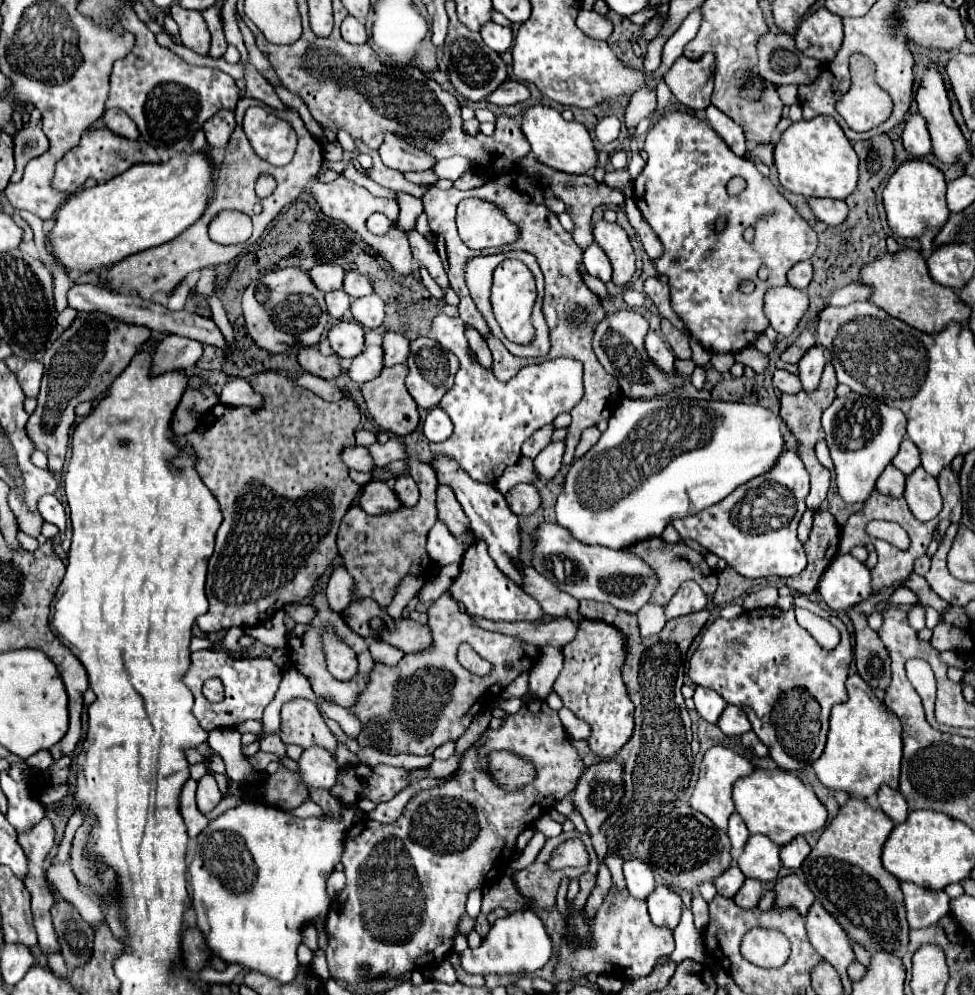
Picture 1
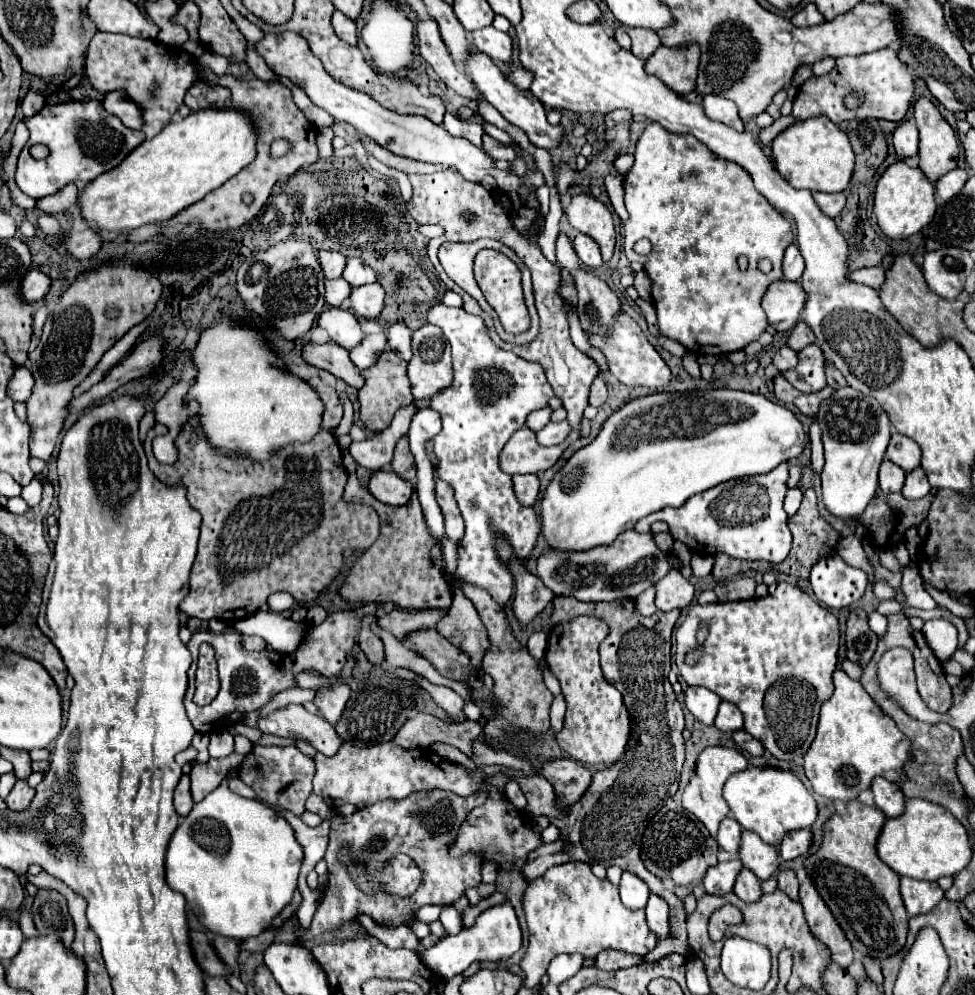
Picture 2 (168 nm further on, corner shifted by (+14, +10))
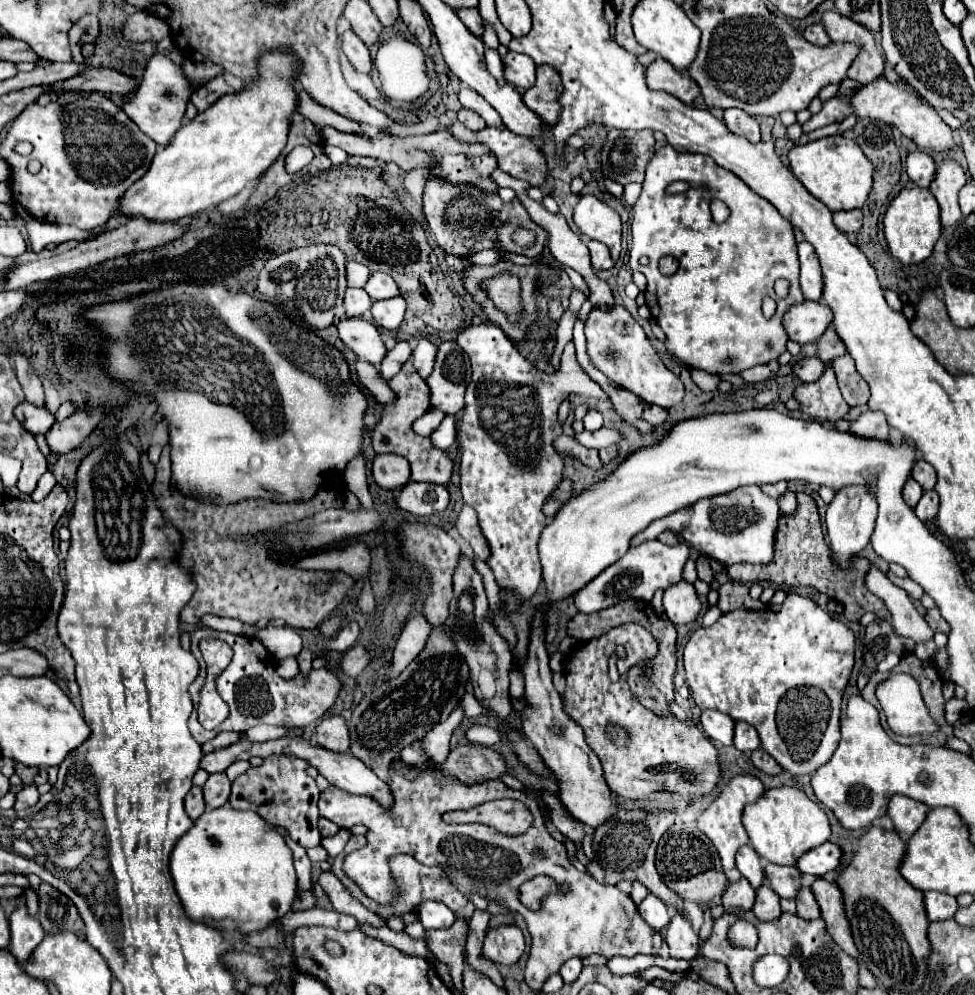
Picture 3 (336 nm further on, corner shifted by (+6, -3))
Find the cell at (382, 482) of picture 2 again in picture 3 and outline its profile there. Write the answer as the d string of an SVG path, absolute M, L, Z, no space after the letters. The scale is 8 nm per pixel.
M409 481L401 489L397 497L397 505L413 515L443 513L449 505L449 491L445 485Z

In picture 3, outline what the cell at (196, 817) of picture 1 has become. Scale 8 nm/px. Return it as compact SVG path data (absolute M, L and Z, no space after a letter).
M197 785L191 787L191 791L185 797L185 811L193 821L205 811L205 801L203 801L203 789L201 787L197 787Z

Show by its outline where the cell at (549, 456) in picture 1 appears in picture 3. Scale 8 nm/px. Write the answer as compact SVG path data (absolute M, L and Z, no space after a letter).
M601 429L601 431L595 431L595 433L589 433L589 431L583 431L579 435L575 435L575 439L589 447L589 449L603 449L603 447L609 447L609 445L617 445L619 441L625 439L625 435L617 429Z

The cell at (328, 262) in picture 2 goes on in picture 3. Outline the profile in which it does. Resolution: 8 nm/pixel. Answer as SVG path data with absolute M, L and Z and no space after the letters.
M357 261L347 263L347 285L349 287L363 287L371 277L371 269Z

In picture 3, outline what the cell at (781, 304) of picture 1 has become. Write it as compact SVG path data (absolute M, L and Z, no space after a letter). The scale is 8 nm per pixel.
M803 301L799 305L793 305L785 317L783 325L789 337L801 345L805 343L815 343L821 333L831 325L833 313L827 305L823 303L813 303L813 301Z

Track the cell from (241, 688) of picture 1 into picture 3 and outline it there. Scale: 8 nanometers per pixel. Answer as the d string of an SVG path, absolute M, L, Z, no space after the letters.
M199 627L199 629L191 631L189 635L191 635L191 653L197 653L199 641L203 637L215 637L215 639L227 641L235 651L233 661L229 663L229 667L215 681L217 693L229 705L231 715L217 729L207 731L207 729L199 729L197 711L193 709L193 713L189 717L189 731L191 731L191 735L195 737L197 743L205 743L221 731L245 733L247 729L251 729L259 723L277 725L277 727L285 727L285 729L305 729L307 725L311 725L319 717L323 717L323 713L333 705L333 701L335 701L335 697L341 689L341 683L335 677L335 673L327 671L327 669L317 669L317 671L313 669L309 673L309 679L305 679L303 675L297 675L291 681L281 679L277 675L273 663L269 661L269 651L255 637L241 637L241 635L221 633L221 631L209 629L209 627Z

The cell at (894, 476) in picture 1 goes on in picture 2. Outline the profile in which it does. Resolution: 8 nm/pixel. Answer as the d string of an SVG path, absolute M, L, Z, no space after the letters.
M883 460L879 468L879 488L885 494L891 494L899 492L903 488L903 482L905 482L905 472L891 460Z

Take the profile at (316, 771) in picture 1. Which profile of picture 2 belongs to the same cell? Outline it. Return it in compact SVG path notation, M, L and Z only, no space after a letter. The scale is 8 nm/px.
M253 746L247 758L239 766L239 778L251 786L257 796L269 804L279 804L291 810L295 816L303 814L305 800L311 794L311 780L315 772L313 758L305 756L295 746Z

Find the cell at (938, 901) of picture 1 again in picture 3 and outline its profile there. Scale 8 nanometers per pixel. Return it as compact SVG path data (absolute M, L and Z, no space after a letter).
M927 891L925 893L925 907L927 907L929 921L951 919L955 915L955 911L959 909L955 897L951 897L947 893L939 893L939 891Z

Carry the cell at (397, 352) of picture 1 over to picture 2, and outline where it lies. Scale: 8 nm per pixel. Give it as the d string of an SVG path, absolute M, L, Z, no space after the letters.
M391 324L387 328L387 348L397 352L403 360L411 358L411 330L403 324Z

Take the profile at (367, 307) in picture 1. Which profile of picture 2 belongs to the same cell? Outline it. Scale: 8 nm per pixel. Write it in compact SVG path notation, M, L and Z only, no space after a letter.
M377 282L357 286L357 288L353 288L353 292L349 296L353 312L361 318L379 316L379 312L383 310L383 298L385 298L385 292L383 292L381 284L377 284Z

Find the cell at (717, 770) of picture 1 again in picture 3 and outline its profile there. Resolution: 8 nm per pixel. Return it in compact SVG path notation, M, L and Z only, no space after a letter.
M737 775L735 779L729 781L729 785L723 789L723 793L713 801L713 805L699 817L697 825L711 839L711 843L715 845L715 849L717 849L717 853L721 857L721 863L723 863L723 871L735 867L737 849L741 845L749 843L747 841L747 831L743 829L743 823L741 823L741 815L743 815L745 805L757 801L757 797L761 797L763 791L765 791L765 787L757 777L753 777L753 775Z

